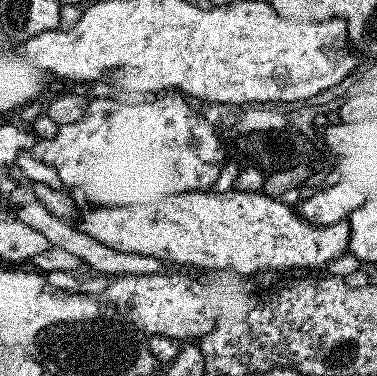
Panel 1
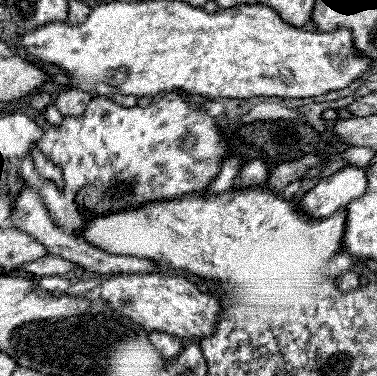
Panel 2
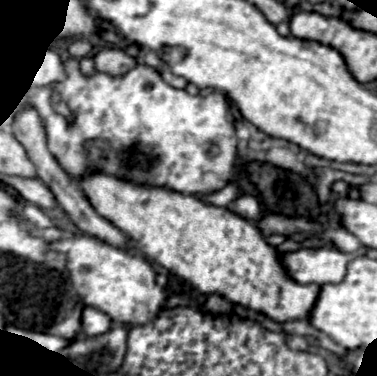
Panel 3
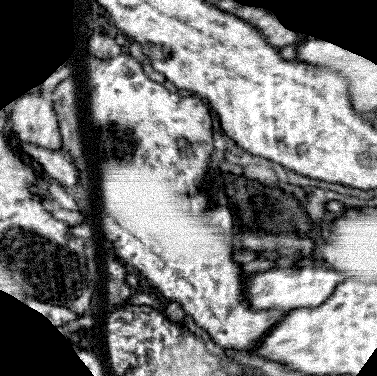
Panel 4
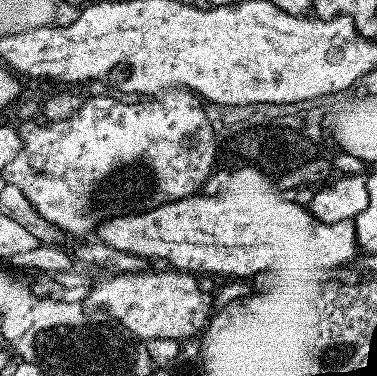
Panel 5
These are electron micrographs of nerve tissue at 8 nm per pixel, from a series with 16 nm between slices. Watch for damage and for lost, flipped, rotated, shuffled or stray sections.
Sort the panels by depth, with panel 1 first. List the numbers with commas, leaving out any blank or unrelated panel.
1, 2, 3, 4, 5

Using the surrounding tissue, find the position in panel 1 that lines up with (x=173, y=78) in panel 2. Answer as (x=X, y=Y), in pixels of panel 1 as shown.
(x=172, y=75)

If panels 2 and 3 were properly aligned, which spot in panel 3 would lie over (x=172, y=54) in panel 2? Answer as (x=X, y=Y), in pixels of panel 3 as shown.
(x=230, y=55)

